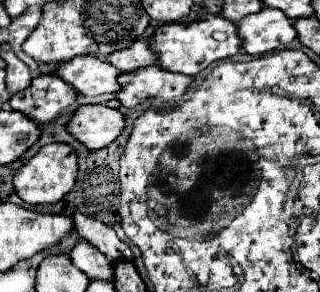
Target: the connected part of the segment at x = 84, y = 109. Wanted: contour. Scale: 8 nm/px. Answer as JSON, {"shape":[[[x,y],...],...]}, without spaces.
{"shape":[[[81,105],[69,121],[73,133],[85,147],[101,149],[113,143],[125,129],[125,115],[107,105]]]}

